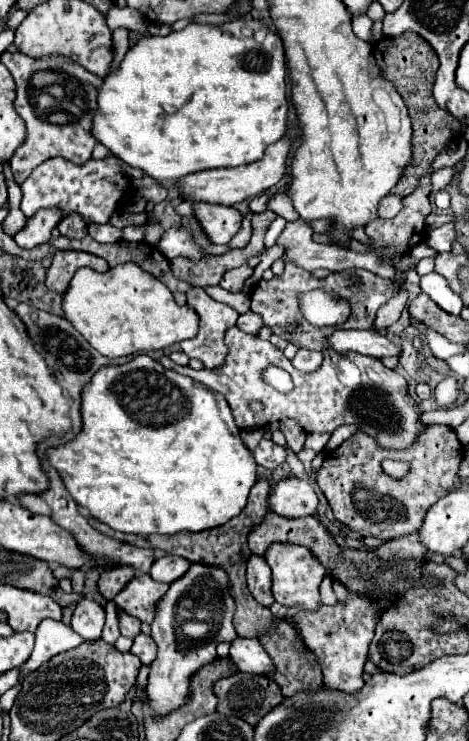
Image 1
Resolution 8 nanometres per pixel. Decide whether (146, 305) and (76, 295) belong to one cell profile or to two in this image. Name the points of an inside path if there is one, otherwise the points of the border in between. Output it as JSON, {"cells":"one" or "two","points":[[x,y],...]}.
{"cells":"one","points":[[120,296]]}

